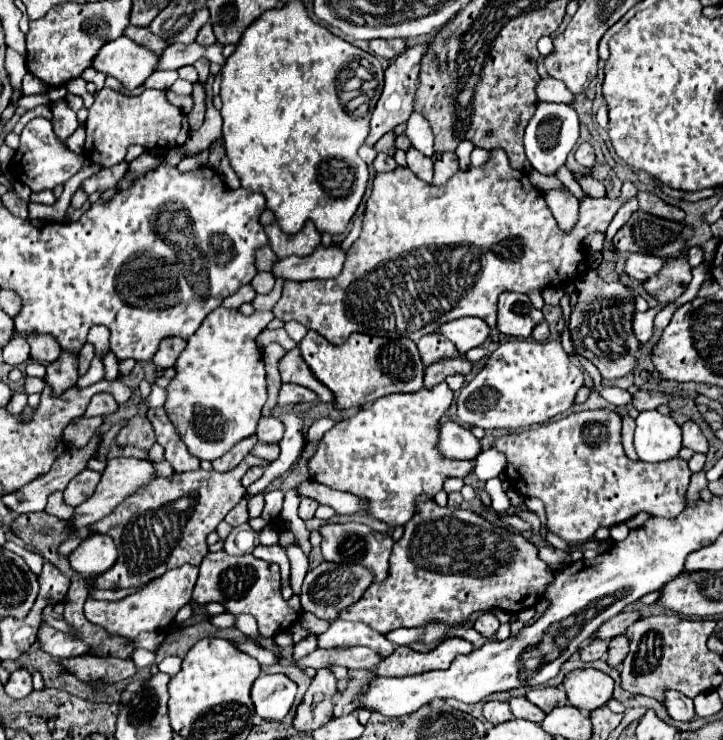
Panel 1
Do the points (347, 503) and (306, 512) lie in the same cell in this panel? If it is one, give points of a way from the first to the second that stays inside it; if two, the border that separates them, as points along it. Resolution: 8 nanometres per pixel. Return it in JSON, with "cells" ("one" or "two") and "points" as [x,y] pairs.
{"cells":"two","points":[[301,499],[310,497],[312,498],[312,500],[317,501],[319,505]]}

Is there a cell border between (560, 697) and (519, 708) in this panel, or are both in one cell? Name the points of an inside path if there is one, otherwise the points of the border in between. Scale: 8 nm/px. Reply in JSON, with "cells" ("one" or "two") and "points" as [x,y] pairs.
{"cells":"two","points":[[525,697],[528,698],[528,700],[530,700],[532,704],[538,706],[540,710],[543,710],[546,714]]}

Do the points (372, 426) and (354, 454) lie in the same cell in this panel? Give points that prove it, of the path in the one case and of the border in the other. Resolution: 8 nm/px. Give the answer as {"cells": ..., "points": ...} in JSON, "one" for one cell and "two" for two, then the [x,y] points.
{"cells":"one","points":[[358,455]]}

